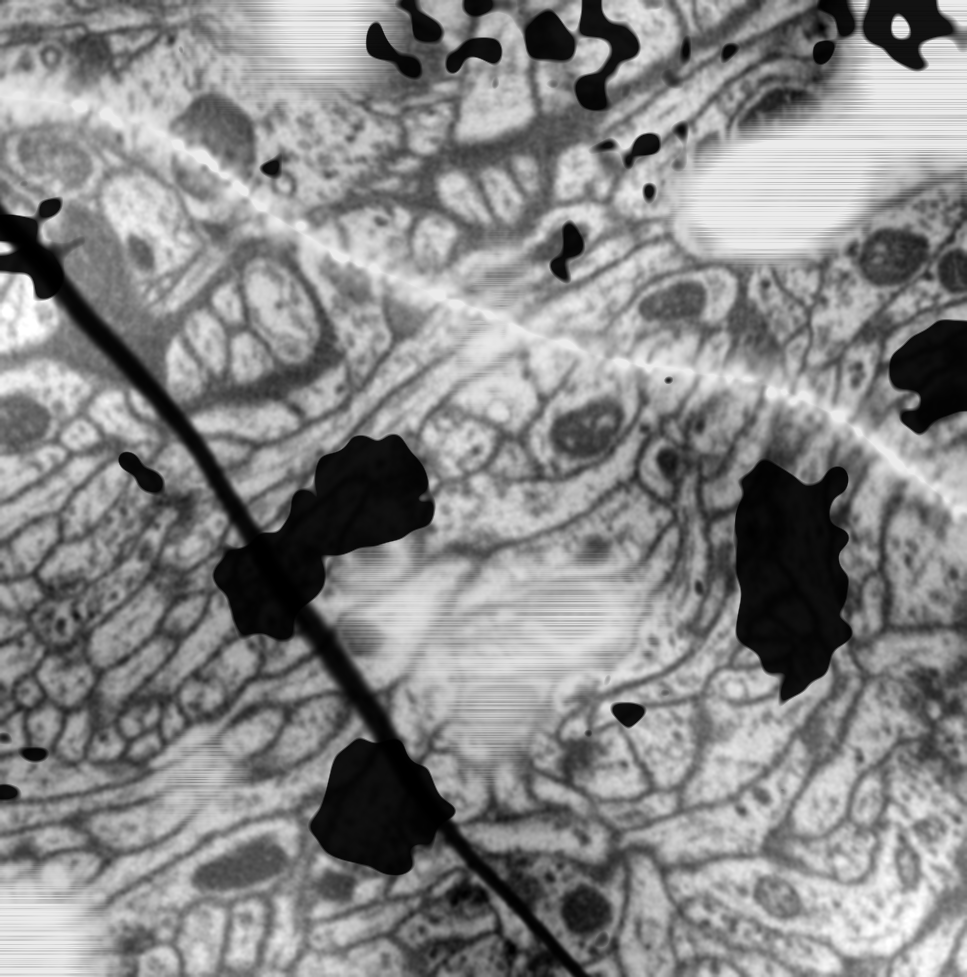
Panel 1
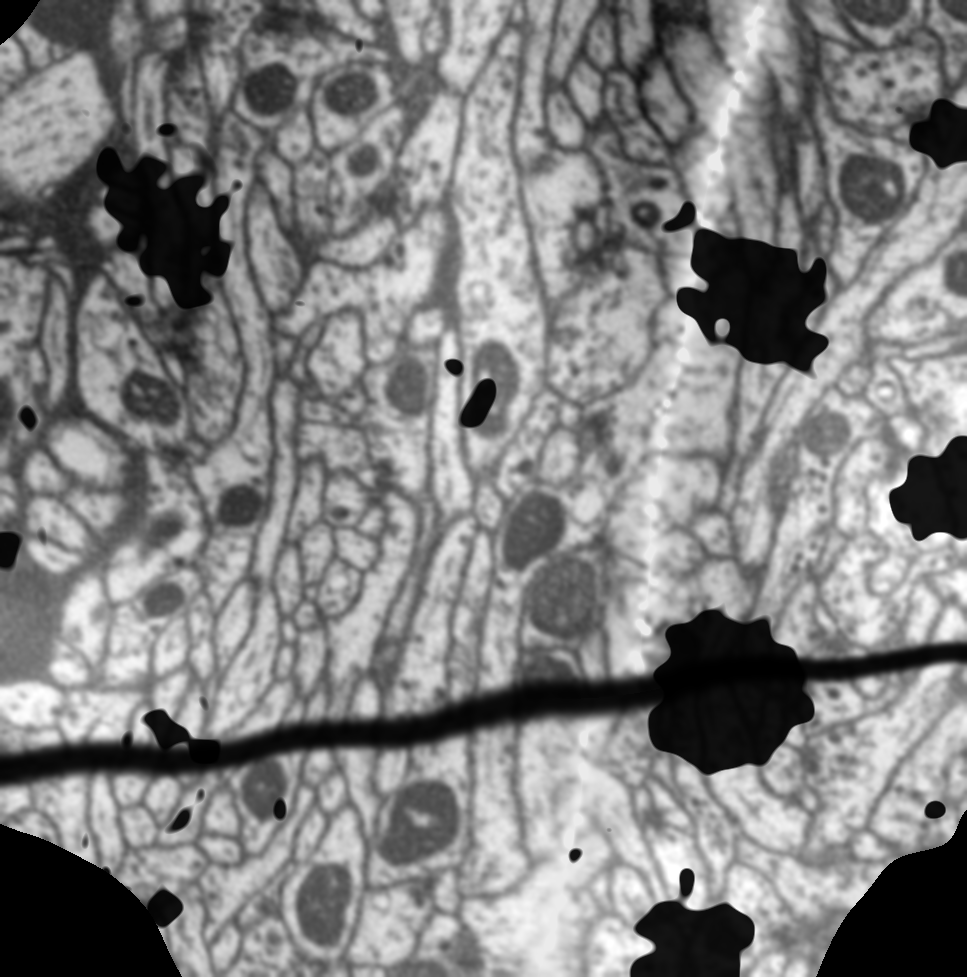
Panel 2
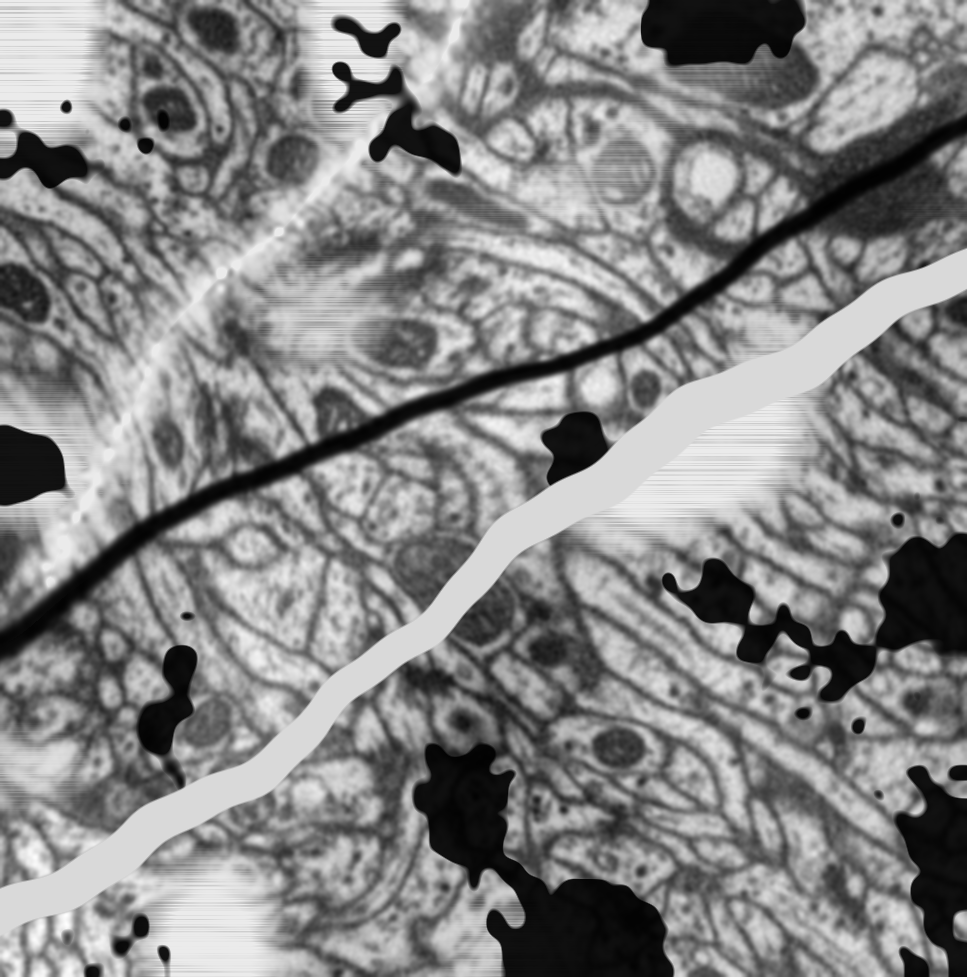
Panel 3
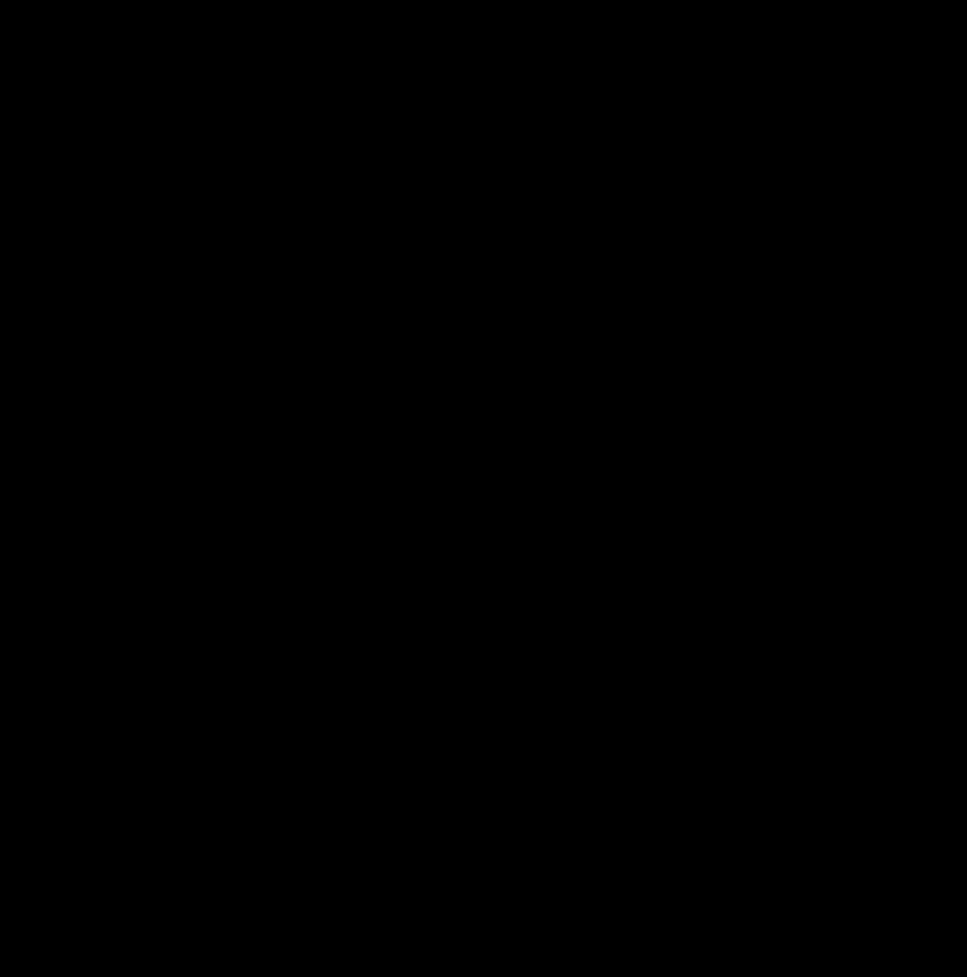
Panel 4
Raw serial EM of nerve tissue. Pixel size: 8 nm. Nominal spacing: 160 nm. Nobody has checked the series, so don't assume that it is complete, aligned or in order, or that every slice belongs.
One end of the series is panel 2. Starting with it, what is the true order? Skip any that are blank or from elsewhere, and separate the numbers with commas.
2, 3, 1

